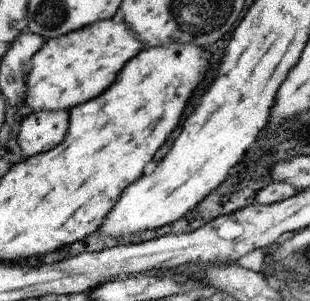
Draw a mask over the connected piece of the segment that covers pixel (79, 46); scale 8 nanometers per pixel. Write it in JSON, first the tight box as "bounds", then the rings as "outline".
{"bounds":[24,18,144,112],"outline":[[[120,18],[94,22],[86,28],[46,40],[44,46],[32,58],[32,70],[28,74],[28,88],[24,106],[30,106],[34,112],[48,110],[70,110],[76,104],[82,104],[100,92],[104,92],[120,72],[126,60],[140,54],[144,42],[138,40],[134,30],[128,28]]]}

